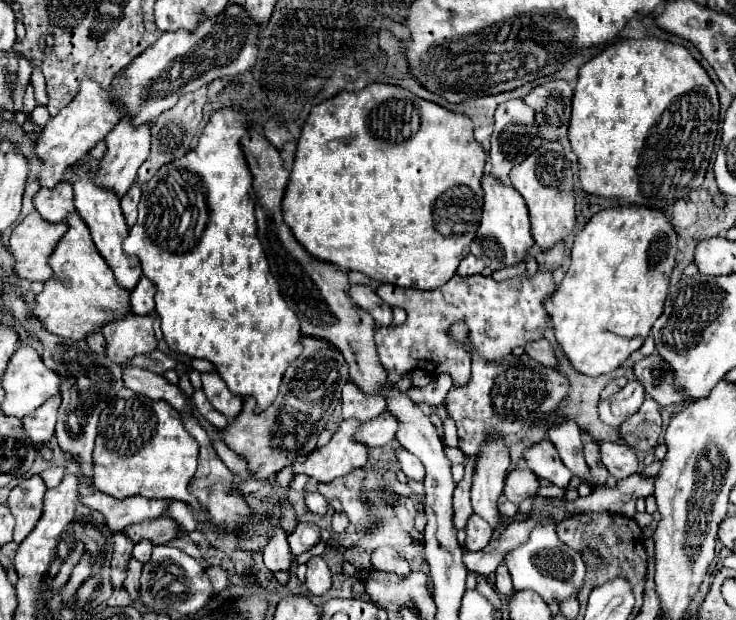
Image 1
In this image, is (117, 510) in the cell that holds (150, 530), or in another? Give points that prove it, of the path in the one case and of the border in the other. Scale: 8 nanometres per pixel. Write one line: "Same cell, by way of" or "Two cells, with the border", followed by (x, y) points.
Two cells, with the border (123, 531), (127, 526), (136, 523), (143, 523), (144, 521), (157, 519), (160, 515), (162, 515), (162, 513), (167, 512)

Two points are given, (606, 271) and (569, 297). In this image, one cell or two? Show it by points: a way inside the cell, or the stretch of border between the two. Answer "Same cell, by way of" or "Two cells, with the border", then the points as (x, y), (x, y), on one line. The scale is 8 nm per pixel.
Same cell, by way of (585, 282)

